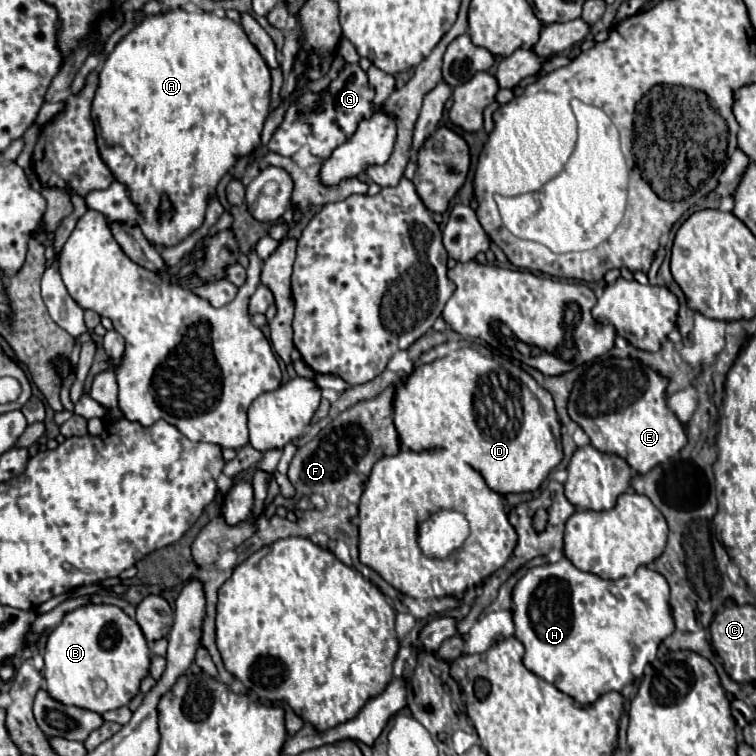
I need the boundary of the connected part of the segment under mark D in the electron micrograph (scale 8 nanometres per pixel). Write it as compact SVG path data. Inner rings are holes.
M460 340L425 353L432 354L432 362L416 366L414 372L396 388L394 426L400 442L414 452L438 448L458 452L464 462L482 474L488 488L500 496L510 492L534 492L562 460L560 422L552 396L522 368L510 366L506 372L492 360L492 352L484 346Z

